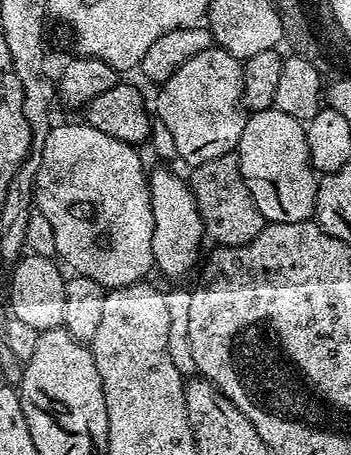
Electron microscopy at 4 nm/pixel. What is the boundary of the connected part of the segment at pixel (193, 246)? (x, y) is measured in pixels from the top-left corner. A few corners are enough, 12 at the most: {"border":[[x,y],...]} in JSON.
{"border":[[147,175],[156,270],[177,279],[203,240],[188,182]]}

